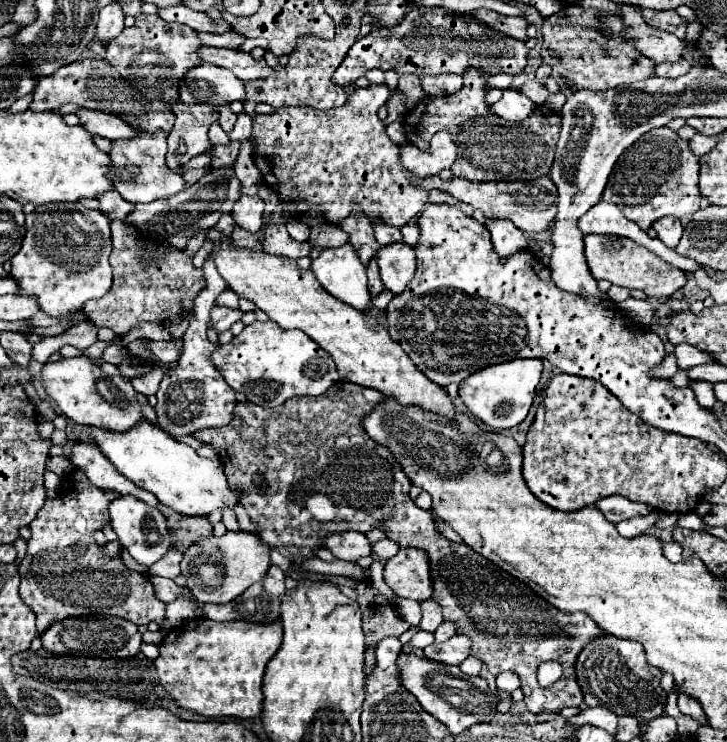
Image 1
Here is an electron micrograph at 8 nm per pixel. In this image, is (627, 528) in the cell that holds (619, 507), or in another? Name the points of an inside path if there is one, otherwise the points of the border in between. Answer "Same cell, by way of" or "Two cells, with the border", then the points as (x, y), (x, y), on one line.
Two cells, with the border (616, 524), (627, 519), (650, 515), (651, 513), (653, 513), (653, 511), (656, 510)

